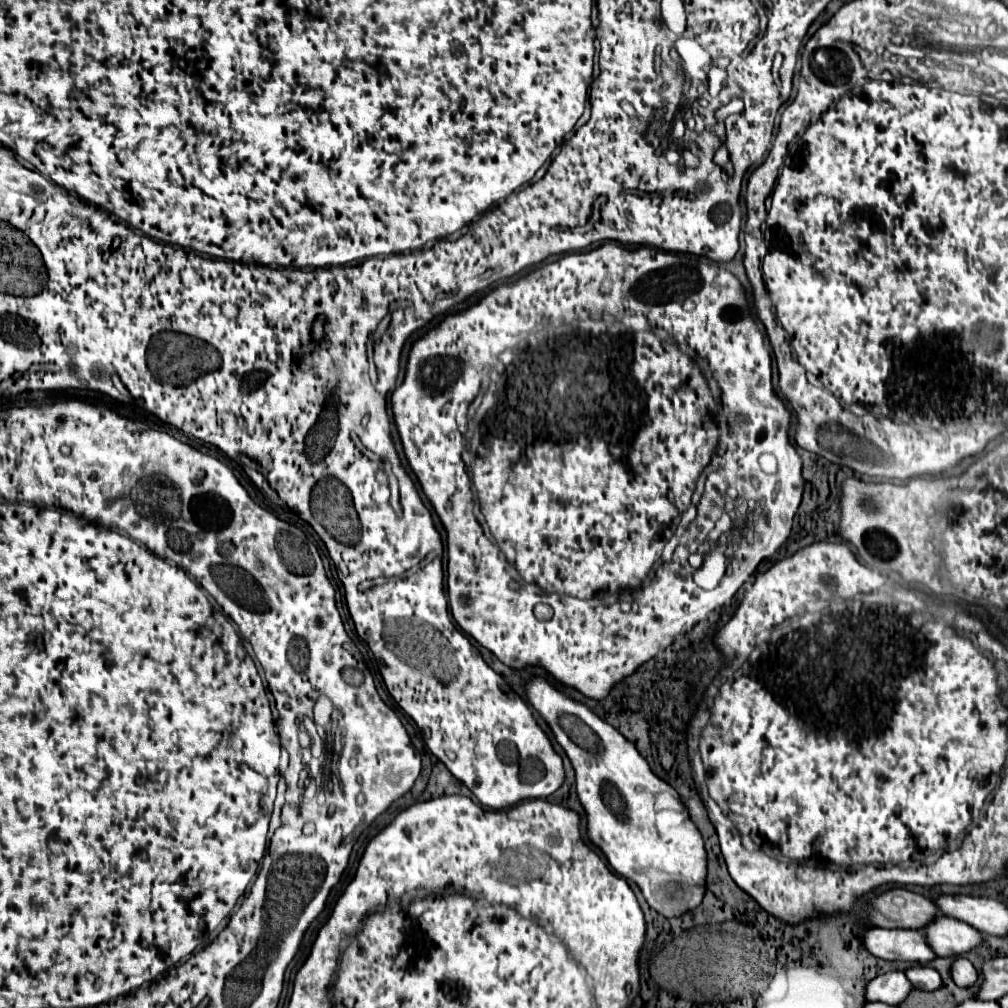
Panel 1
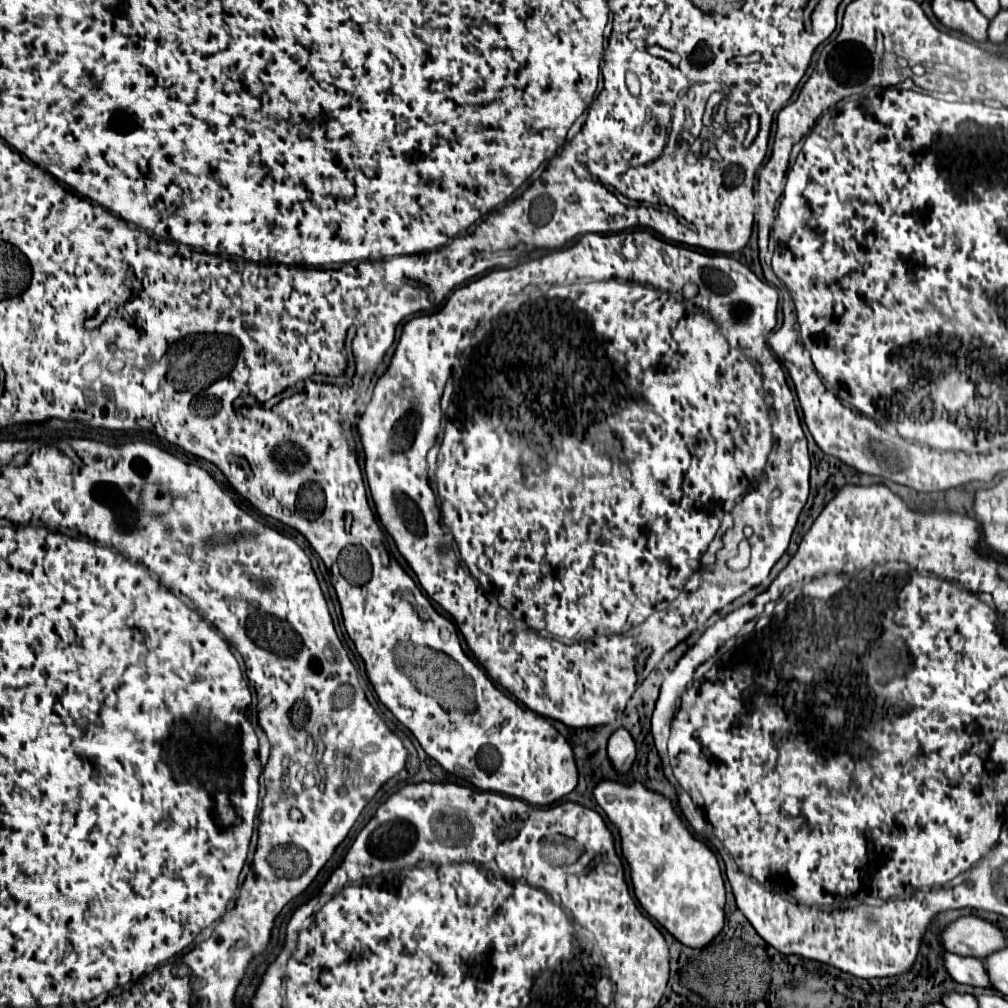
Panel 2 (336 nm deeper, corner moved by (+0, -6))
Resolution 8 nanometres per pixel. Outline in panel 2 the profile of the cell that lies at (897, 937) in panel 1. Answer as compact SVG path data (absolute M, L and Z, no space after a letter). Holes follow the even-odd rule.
M947 952L945 954L945 968L959 984L971 984L979 988L993 988L991 980L987 980L987 970L983 970L983 960L979 958L965 958Z

